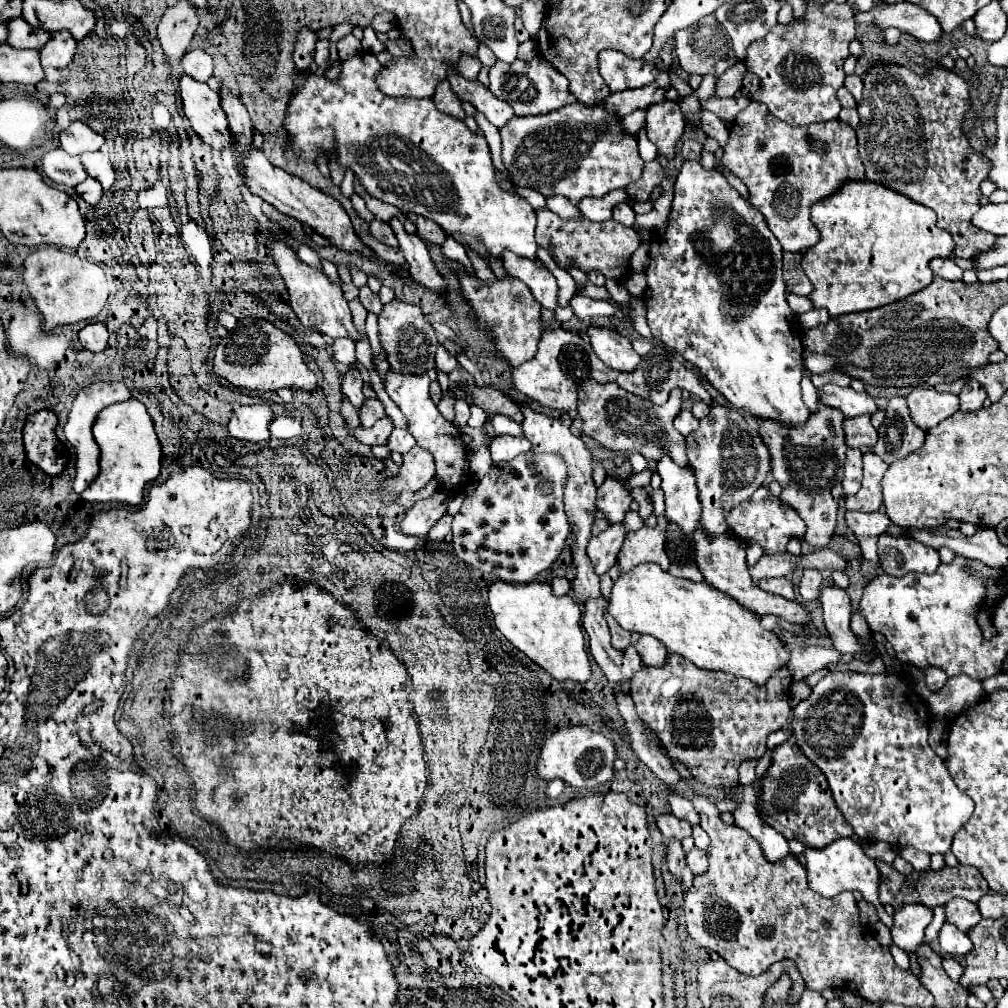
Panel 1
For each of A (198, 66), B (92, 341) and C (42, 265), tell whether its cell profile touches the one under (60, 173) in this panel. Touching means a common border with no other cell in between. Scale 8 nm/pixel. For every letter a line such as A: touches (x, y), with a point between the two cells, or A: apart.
A: apart
B: apart
C: apart

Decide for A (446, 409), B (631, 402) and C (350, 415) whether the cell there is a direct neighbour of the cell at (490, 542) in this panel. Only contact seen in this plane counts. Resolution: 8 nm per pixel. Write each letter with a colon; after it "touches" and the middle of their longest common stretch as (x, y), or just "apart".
A: apart
B: apart
C: apart

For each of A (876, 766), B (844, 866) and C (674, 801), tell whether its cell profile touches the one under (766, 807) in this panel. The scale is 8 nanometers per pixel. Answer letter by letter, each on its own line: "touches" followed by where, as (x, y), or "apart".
A: touches (827, 784)
B: touches (829, 843)
C: apart

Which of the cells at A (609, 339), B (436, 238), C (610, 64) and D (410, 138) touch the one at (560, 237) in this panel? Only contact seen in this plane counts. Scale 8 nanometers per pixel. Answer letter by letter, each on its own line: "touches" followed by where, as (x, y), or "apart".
A: apart
B: apart
C: apart
D: touches (534, 228)

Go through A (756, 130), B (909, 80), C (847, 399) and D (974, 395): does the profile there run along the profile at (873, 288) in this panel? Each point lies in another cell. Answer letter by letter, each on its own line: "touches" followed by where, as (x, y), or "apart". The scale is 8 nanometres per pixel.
A: touches (820, 202)
B: touches (921, 206)
C: apart
D: apart

